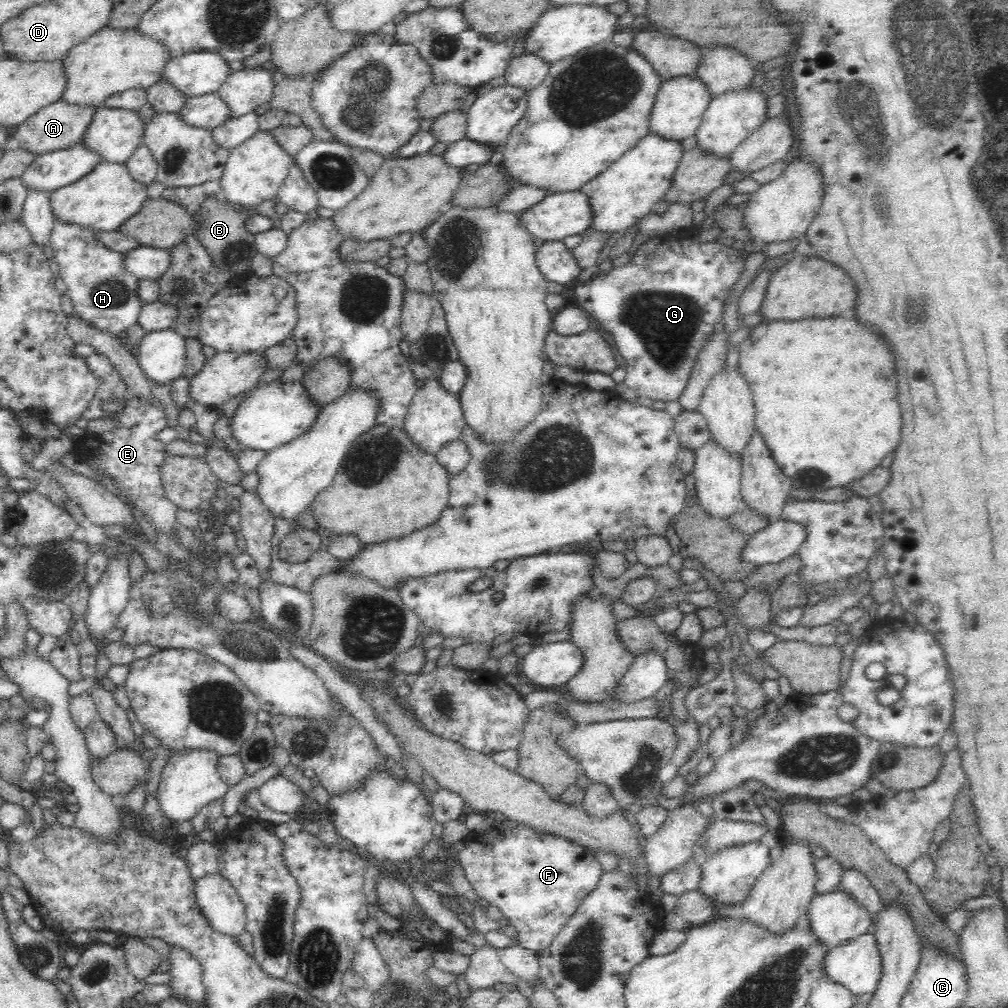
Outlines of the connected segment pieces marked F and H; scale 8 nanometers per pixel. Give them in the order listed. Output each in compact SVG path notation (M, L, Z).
M528 826L515 829L493 827L486 831L468 833L464 839L465 845L455 858L463 867L473 890L480 899L484 898L491 906L499 908L502 918L510 920L510 924L517 930L518 944L537 954L552 944L561 928L576 912L582 899L596 888L604 870L582 845L550 833L538 834Z
M56 219L50 247L59 265L60 277L66 283L74 315L101 332L123 336L137 324L140 308L144 305L136 291L140 280L124 269L124 253L104 247L96 234L92 229Z

